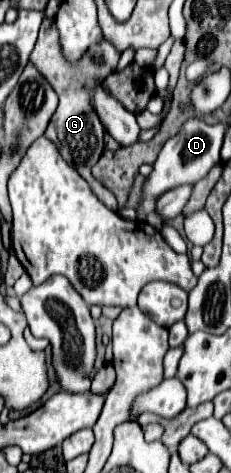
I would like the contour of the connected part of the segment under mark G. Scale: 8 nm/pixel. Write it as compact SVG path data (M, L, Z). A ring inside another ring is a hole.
M46 18L42 22L36 46L30 54L30 64L40 74L44 74L44 78L50 82L50 86L56 90L56 94L60 98L58 110L54 112L44 136L58 146L62 158L90 184L90 188L98 196L98 200L104 206L108 206L110 210L118 209L116 197L110 190L104 190L104 186L100 186L100 182L96 182L90 174L90 168L98 162L98 158L104 152L104 140L102 140L104 128L100 126L100 120L96 118L96 112L92 110L88 90L82 88L82 82L86 82L86 84L90 84L92 80L102 82L108 74L114 72L118 58L120 58L120 54L116 54L116 50L112 50L112 46L108 46L108 42L102 42L100 46L96 46L96 50L92 50L92 54L88 54L88 58L84 58L84 62L80 62L80 66L68 66L68 62L64 62L64 58L60 58L58 34L56 34L56 26L50 18Z

